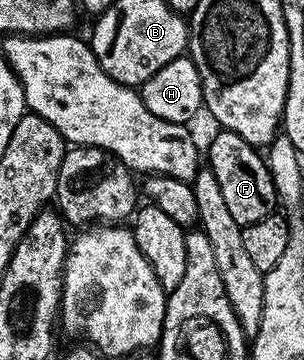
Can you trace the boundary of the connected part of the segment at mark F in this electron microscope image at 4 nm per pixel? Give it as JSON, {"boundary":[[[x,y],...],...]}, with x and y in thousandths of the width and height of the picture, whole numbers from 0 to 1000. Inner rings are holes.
{"boundary":[[[737,358],[717,367],[688,397],[684,467],[707,481],[707,503],[720,503],[720,528],[734,536],[734,558],[747,567],[760,603],[773,603],[773,614],[796,633],[839,625],[839,614],[865,614],[865,603],[901,594],[918,564],[885,461],[872,456],[868,428],[799,392],[786,369]]]}

